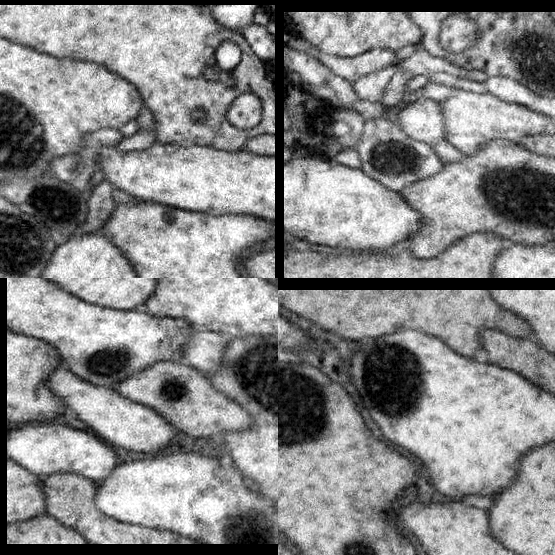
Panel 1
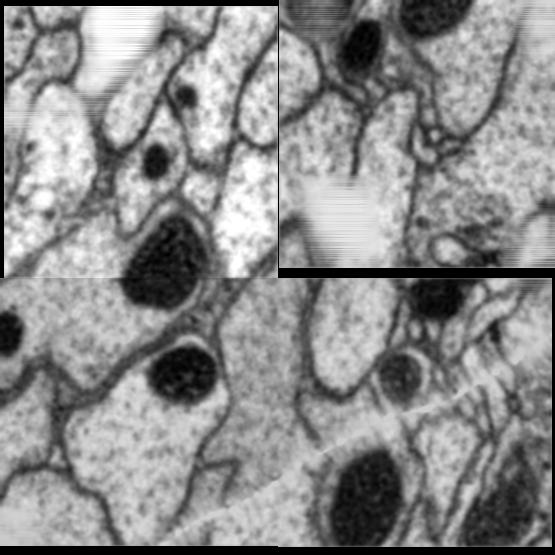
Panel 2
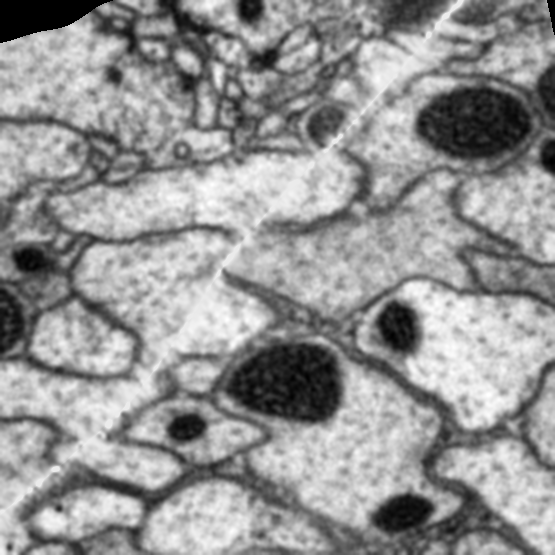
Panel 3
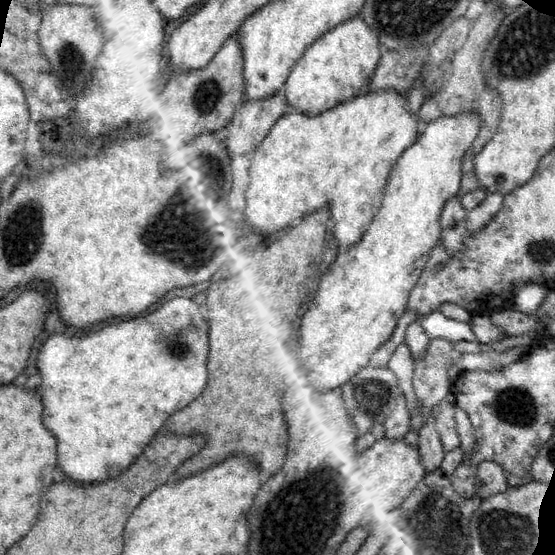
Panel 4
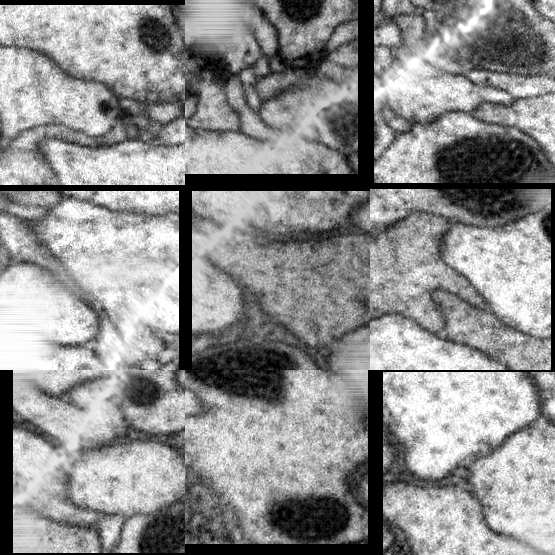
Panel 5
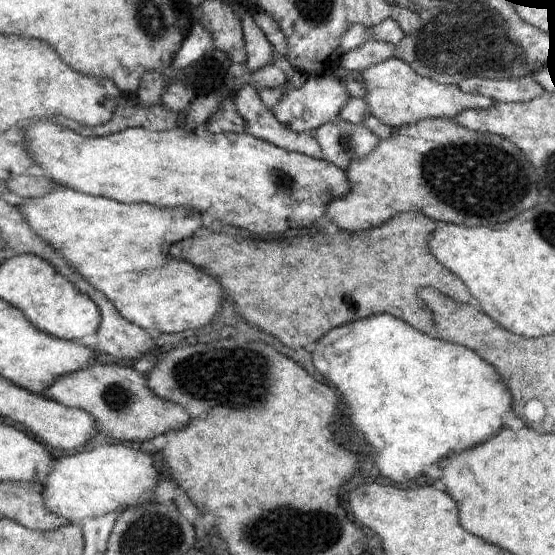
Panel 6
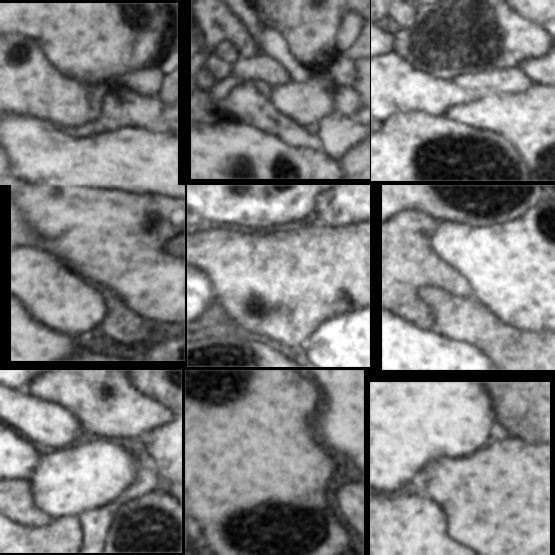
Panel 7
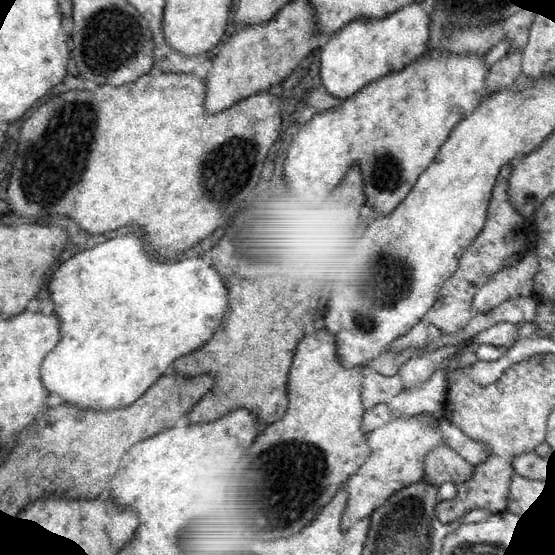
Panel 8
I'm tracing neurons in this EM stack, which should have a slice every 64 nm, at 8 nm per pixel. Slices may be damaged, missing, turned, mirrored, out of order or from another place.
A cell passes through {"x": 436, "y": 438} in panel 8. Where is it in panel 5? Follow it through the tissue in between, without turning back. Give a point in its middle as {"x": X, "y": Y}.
{"x": 420, "y": 92}

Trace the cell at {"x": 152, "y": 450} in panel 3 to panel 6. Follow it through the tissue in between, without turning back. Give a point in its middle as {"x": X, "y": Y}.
{"x": 60, "y": 427}

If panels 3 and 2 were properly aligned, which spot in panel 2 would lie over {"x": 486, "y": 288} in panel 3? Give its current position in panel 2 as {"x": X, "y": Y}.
{"x": 199, "y": 463}

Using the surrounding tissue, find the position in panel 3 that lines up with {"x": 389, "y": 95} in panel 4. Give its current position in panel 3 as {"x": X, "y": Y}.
{"x": 64, "y": 287}

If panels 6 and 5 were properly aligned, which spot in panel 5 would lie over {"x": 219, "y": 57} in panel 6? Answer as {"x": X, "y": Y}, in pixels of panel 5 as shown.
{"x": 201, "y": 51}

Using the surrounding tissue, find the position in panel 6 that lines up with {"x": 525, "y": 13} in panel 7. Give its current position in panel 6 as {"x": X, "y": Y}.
{"x": 524, "y": 18}

